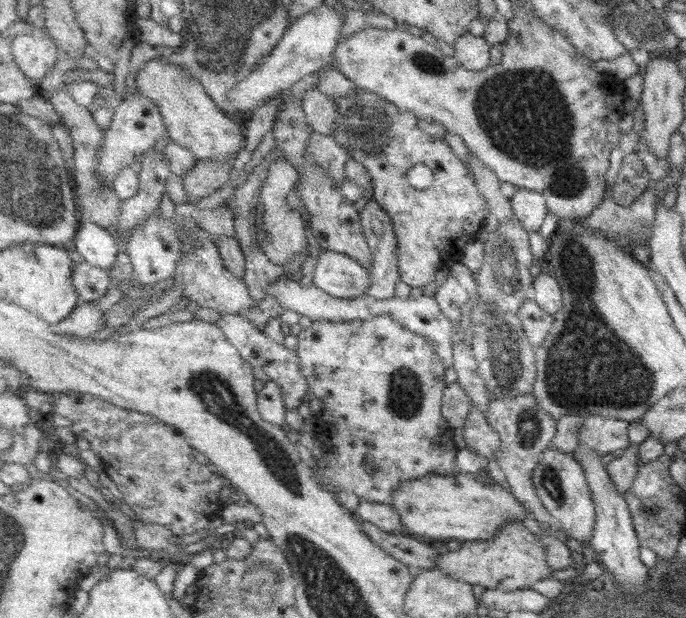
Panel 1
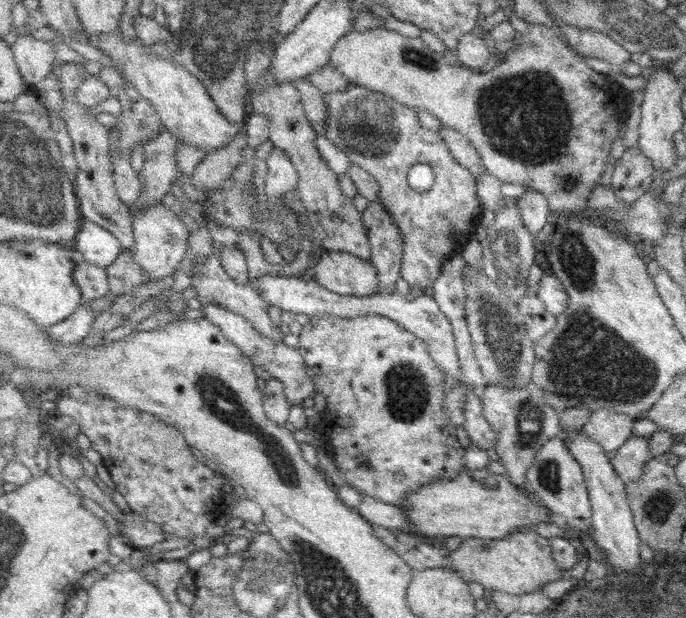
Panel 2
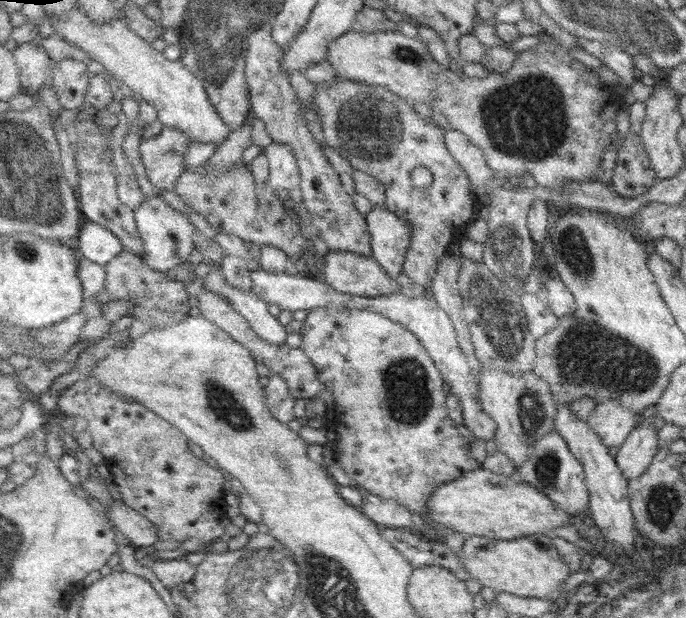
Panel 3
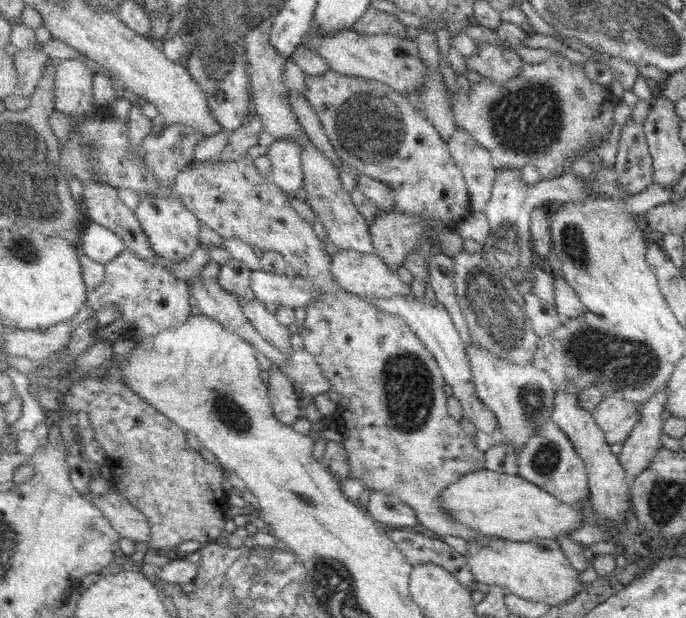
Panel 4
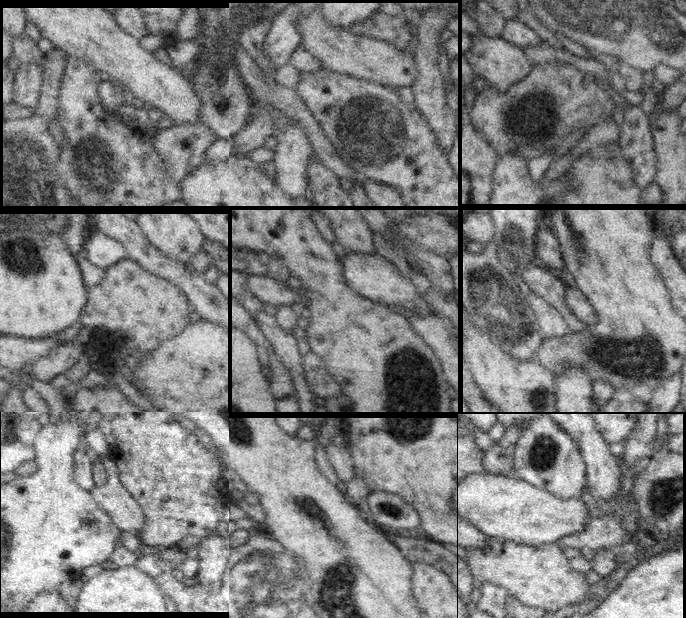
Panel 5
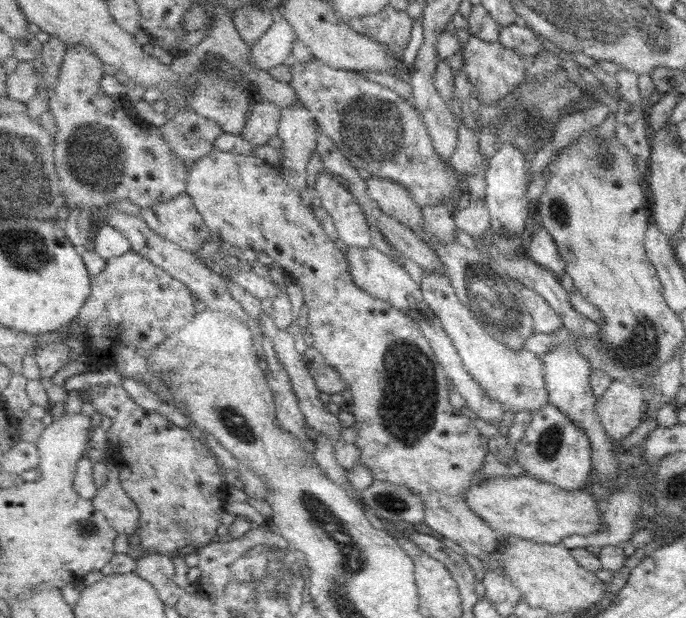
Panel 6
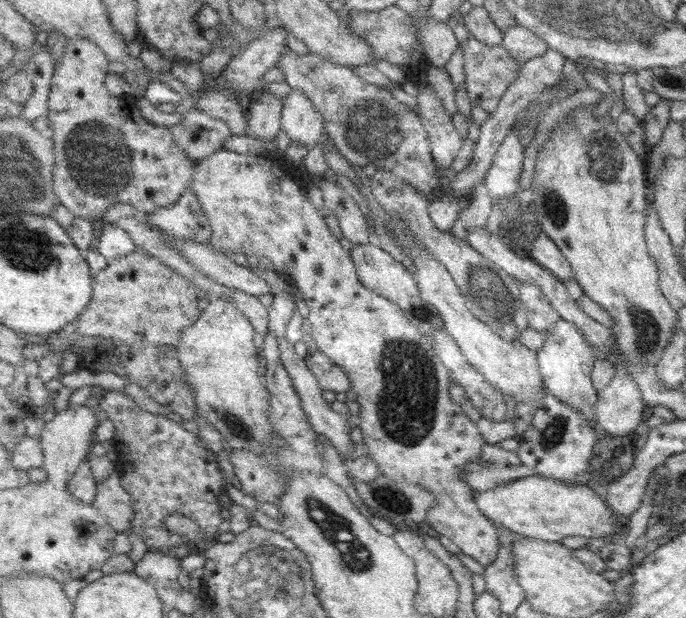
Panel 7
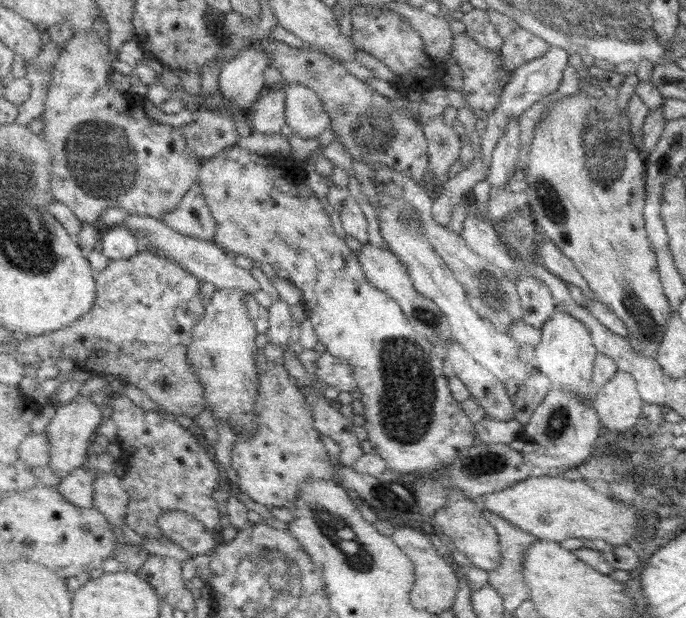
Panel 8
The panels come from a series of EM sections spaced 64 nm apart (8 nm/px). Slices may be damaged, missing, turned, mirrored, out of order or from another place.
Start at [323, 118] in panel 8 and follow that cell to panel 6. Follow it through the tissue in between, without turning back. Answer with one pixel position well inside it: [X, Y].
[300, 129]

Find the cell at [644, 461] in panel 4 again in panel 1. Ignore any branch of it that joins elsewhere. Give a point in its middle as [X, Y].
[623, 470]

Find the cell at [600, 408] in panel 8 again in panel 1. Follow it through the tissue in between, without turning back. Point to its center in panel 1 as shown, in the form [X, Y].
[607, 436]

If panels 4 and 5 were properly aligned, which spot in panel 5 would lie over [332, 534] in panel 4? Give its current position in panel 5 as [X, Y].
[332, 539]

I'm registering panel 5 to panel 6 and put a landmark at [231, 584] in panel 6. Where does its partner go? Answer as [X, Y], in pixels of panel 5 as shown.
[231, 589]

